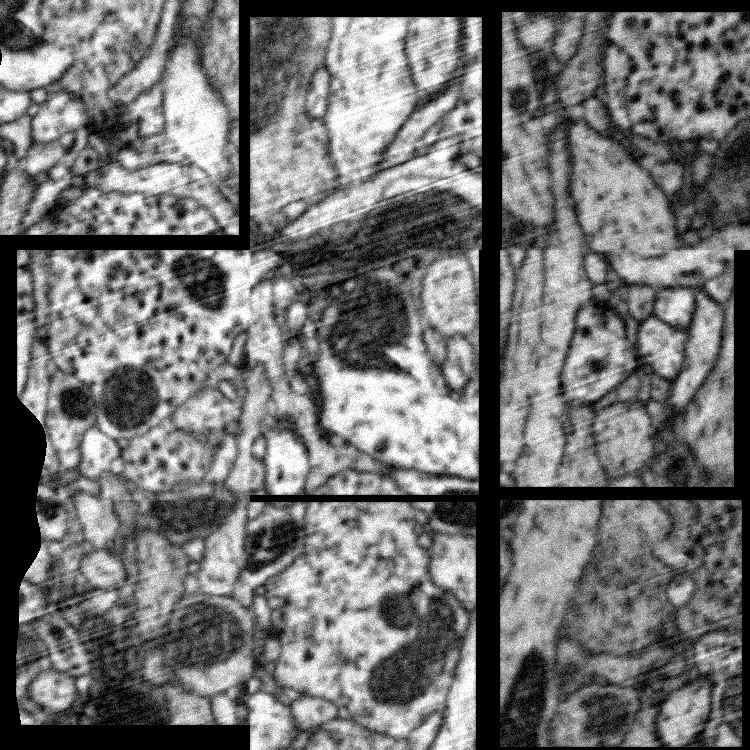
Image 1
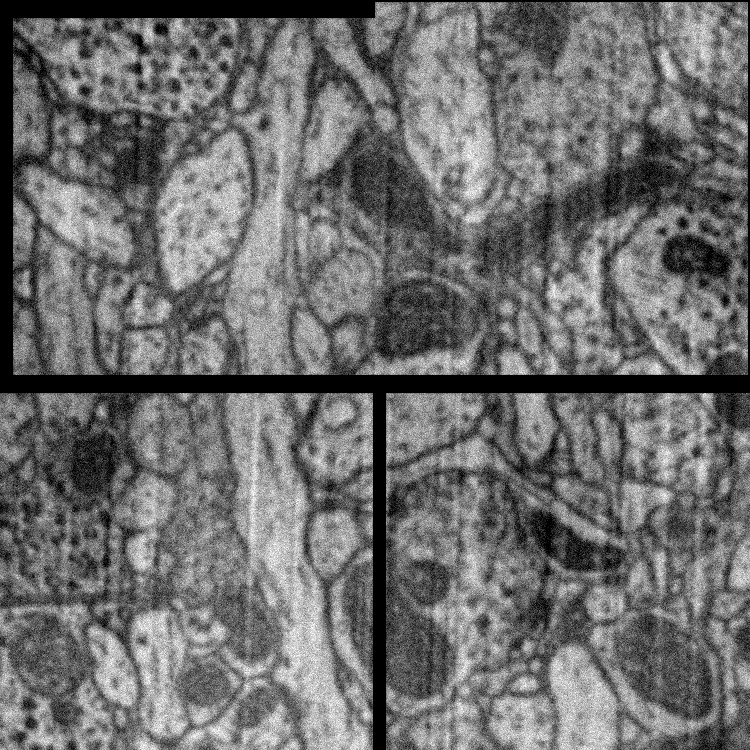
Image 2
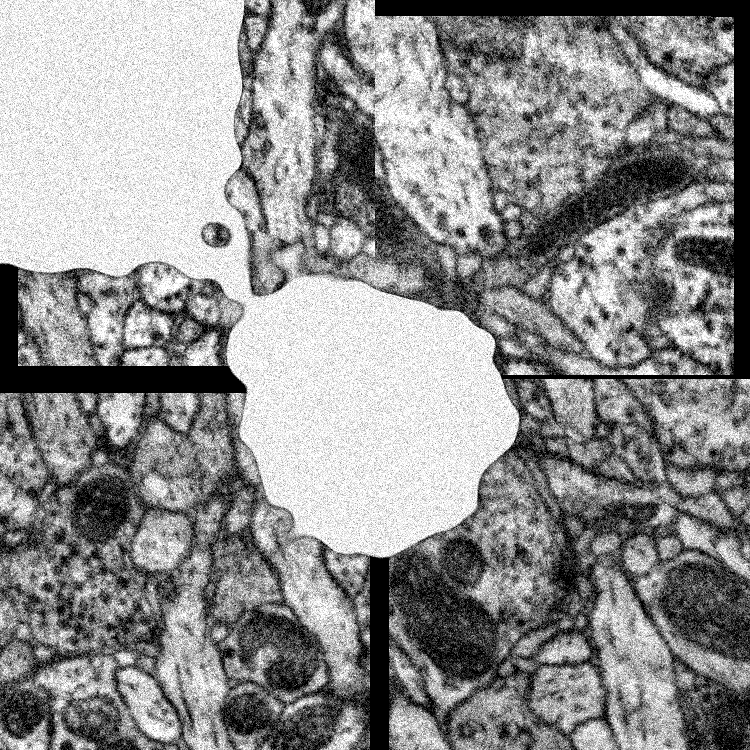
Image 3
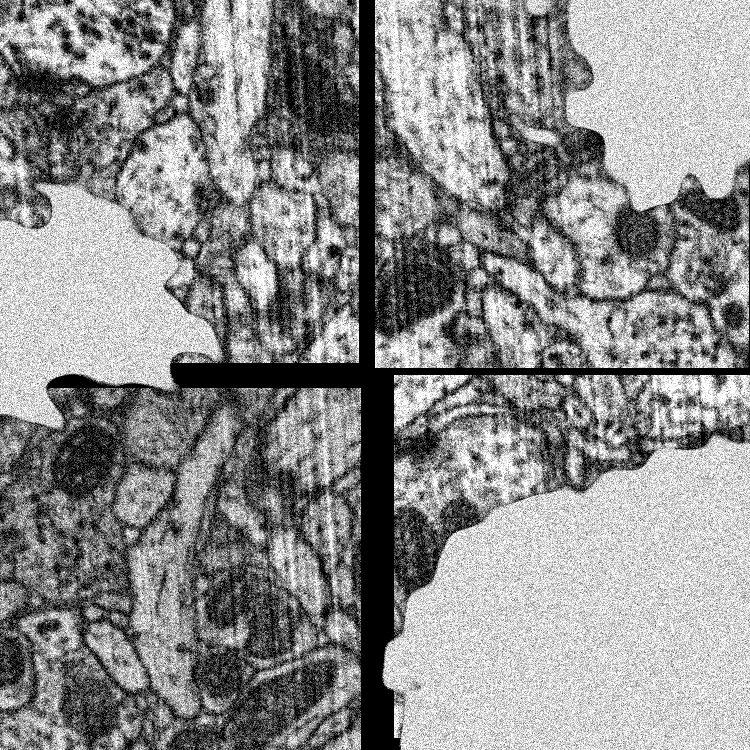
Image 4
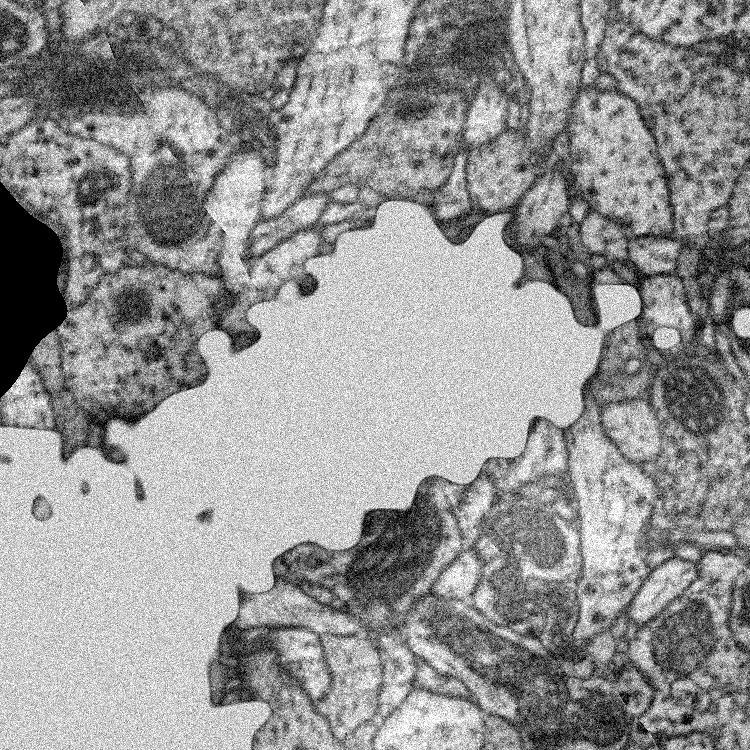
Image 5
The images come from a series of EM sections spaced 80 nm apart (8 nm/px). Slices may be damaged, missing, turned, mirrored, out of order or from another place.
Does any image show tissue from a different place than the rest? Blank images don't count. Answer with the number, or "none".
none

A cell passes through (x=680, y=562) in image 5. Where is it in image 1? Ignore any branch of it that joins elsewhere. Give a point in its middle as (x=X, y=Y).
(x=683, y=716)

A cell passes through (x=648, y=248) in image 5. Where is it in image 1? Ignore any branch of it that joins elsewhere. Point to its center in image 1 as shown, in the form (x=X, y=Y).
(x=674, y=305)

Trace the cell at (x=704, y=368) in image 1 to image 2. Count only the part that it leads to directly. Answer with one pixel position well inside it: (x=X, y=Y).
(x=107, y=304)

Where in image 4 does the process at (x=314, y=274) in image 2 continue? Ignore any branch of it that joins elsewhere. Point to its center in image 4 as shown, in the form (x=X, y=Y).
(x=283, y=222)

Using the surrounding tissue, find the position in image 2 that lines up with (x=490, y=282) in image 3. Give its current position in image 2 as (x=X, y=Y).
(x=487, y=254)

